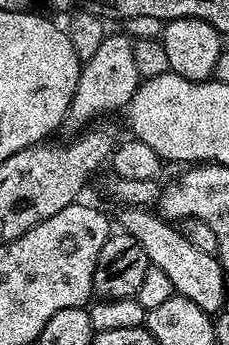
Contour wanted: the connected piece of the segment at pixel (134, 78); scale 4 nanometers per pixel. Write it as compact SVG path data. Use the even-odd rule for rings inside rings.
M121 31L111 32L100 43L96 55L82 65L82 70L76 83L76 91L72 95L68 125L81 130L89 126L93 117L102 117L113 109L125 110L132 95L138 90L140 78L136 71L136 55L134 54L134 41ZM82 125L82 126L81 126Z

